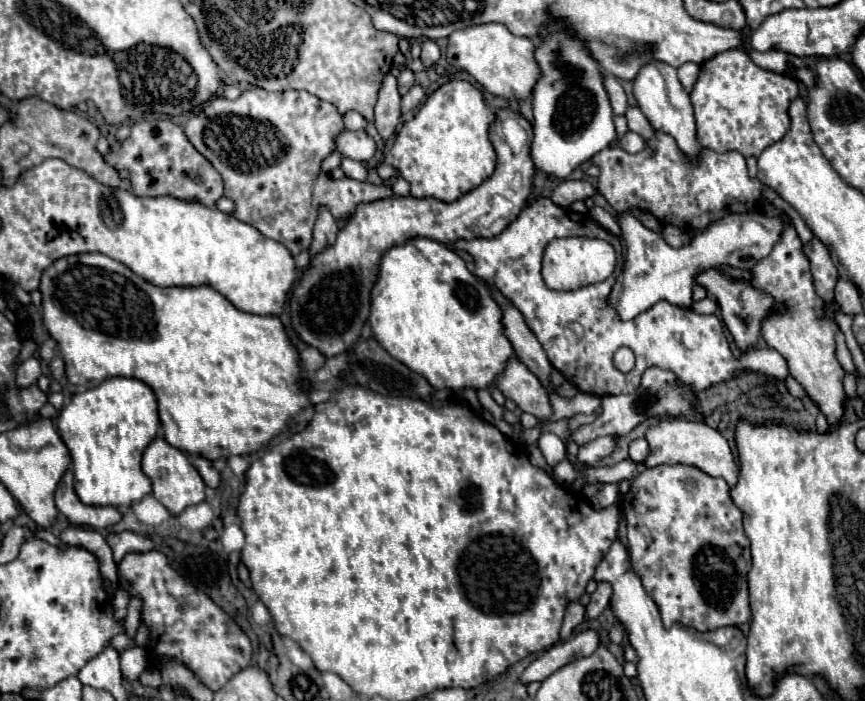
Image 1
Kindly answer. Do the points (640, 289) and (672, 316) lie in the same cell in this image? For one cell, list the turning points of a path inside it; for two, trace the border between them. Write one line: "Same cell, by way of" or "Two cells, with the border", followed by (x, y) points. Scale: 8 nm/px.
Two cells, with the border (633, 319), (640, 313), (650, 309), (658, 301), (663, 300), (672, 303), (672, 305), (691, 308)

